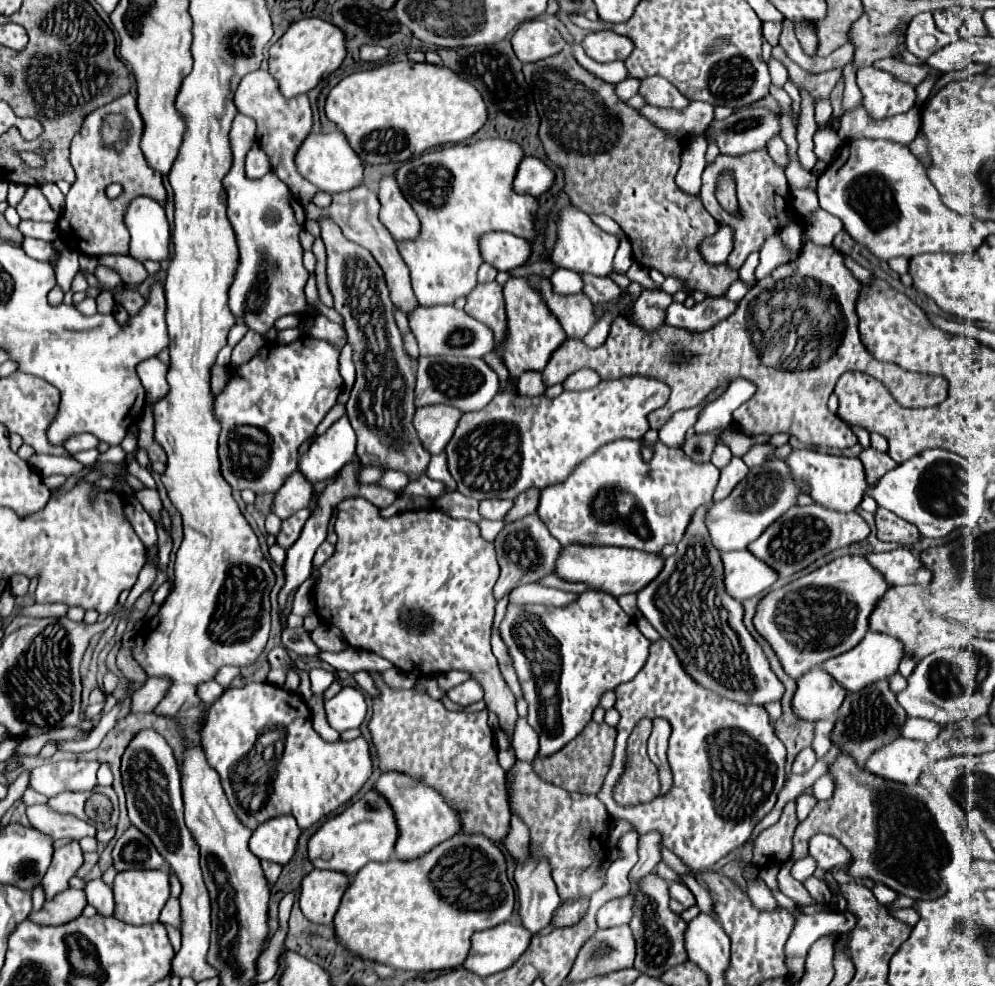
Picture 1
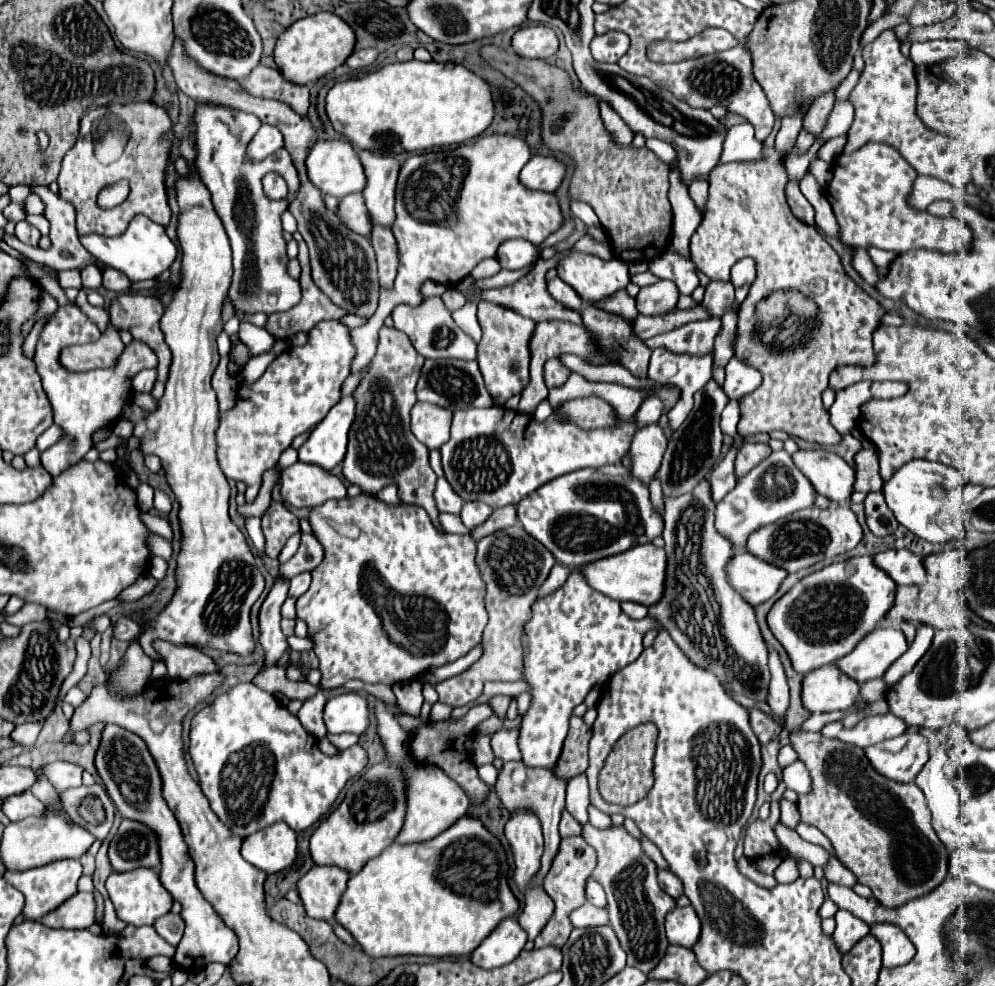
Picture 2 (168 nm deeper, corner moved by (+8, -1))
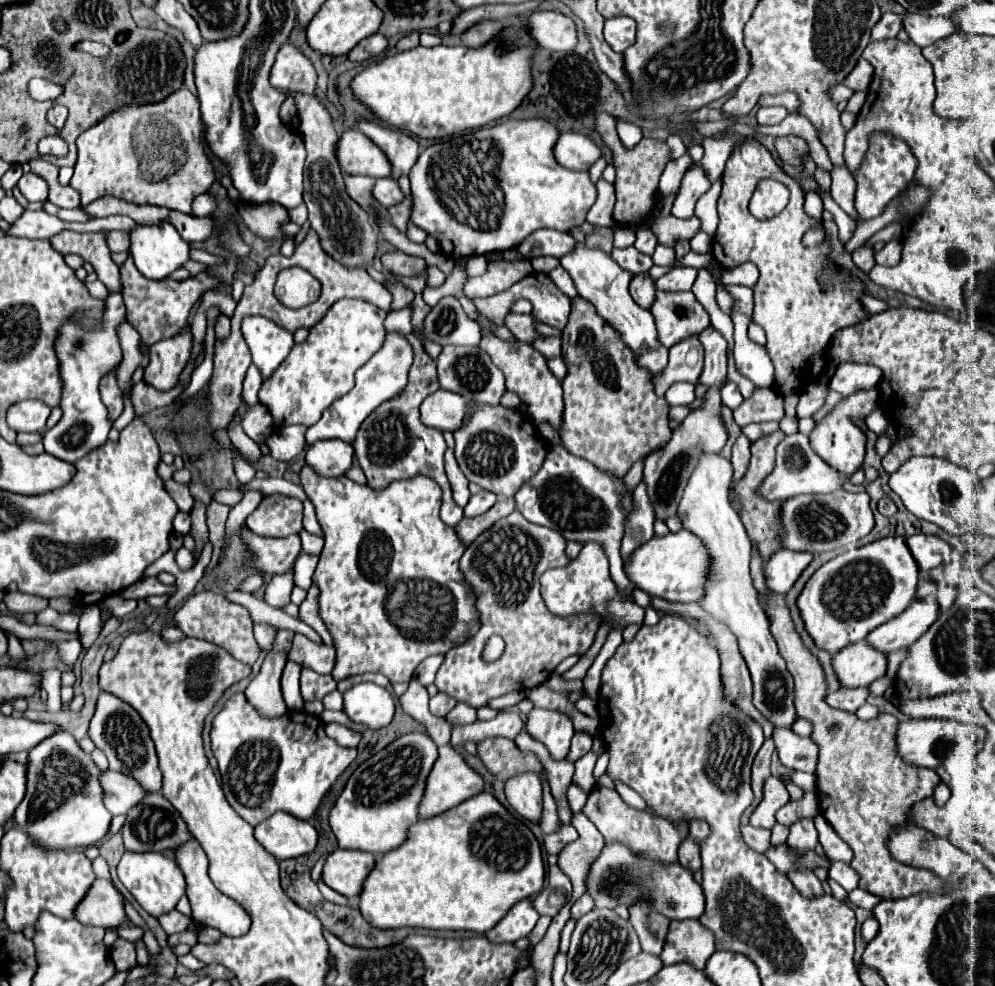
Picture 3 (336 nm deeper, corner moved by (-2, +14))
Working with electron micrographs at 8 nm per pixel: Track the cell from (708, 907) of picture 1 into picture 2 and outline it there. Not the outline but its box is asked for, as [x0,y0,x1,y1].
[640,837,668,869]

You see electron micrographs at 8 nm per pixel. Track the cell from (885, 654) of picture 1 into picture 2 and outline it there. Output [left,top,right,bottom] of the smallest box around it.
[836,627,908,685]

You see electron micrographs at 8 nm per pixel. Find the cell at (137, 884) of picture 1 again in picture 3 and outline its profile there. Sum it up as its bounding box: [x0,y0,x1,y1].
[118,852,186,916]

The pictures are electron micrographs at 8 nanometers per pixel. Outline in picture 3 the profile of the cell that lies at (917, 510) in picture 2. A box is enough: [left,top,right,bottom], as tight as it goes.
[888,456,976,536]

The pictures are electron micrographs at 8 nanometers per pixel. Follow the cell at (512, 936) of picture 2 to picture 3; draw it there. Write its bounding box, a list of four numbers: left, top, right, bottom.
[486,900,540,944]

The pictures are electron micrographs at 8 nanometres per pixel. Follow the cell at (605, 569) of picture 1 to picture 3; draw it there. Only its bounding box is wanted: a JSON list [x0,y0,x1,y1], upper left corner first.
[624,530,708,602]

